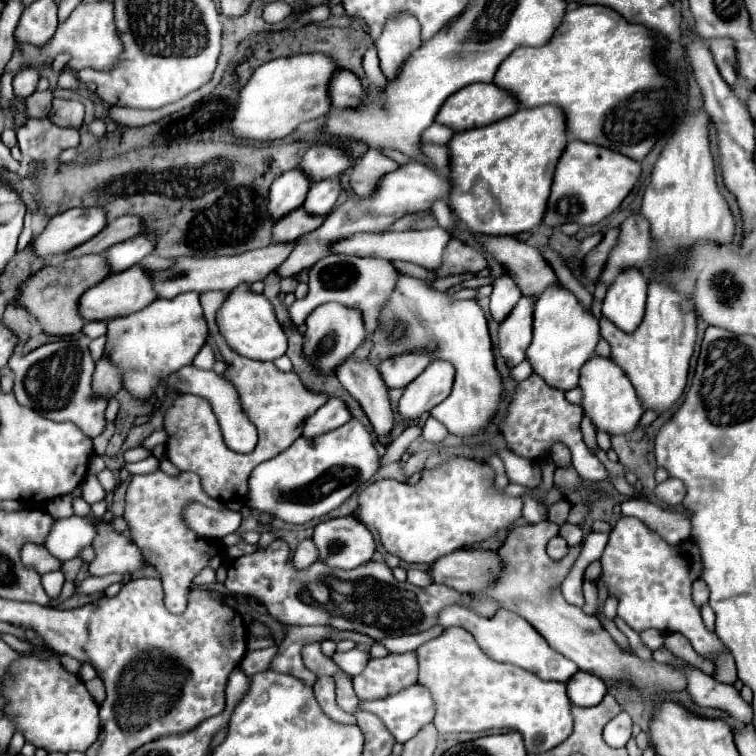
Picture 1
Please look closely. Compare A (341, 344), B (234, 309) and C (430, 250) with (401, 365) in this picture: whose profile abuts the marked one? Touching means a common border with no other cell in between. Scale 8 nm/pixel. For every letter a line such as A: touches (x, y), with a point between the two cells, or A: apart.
A: apart
B: apart
C: apart

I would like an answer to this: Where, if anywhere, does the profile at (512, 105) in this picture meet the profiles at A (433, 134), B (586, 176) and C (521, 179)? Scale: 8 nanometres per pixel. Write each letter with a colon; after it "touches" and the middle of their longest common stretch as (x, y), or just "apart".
A: touches (446, 125)
B: apart
C: touches (488, 123)

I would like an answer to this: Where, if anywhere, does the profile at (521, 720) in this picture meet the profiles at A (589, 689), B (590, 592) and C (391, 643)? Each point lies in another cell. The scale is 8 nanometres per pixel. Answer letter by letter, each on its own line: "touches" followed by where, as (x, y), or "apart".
A: touches (567, 695)
B: apart
C: touches (428, 640)

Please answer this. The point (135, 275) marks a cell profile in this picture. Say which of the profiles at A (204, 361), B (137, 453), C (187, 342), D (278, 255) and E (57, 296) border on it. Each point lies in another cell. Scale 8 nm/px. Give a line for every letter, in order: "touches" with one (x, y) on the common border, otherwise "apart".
A: apart
B: apart
C: touches (135, 311)
D: touches (153, 286)
E: touches (84, 292)

